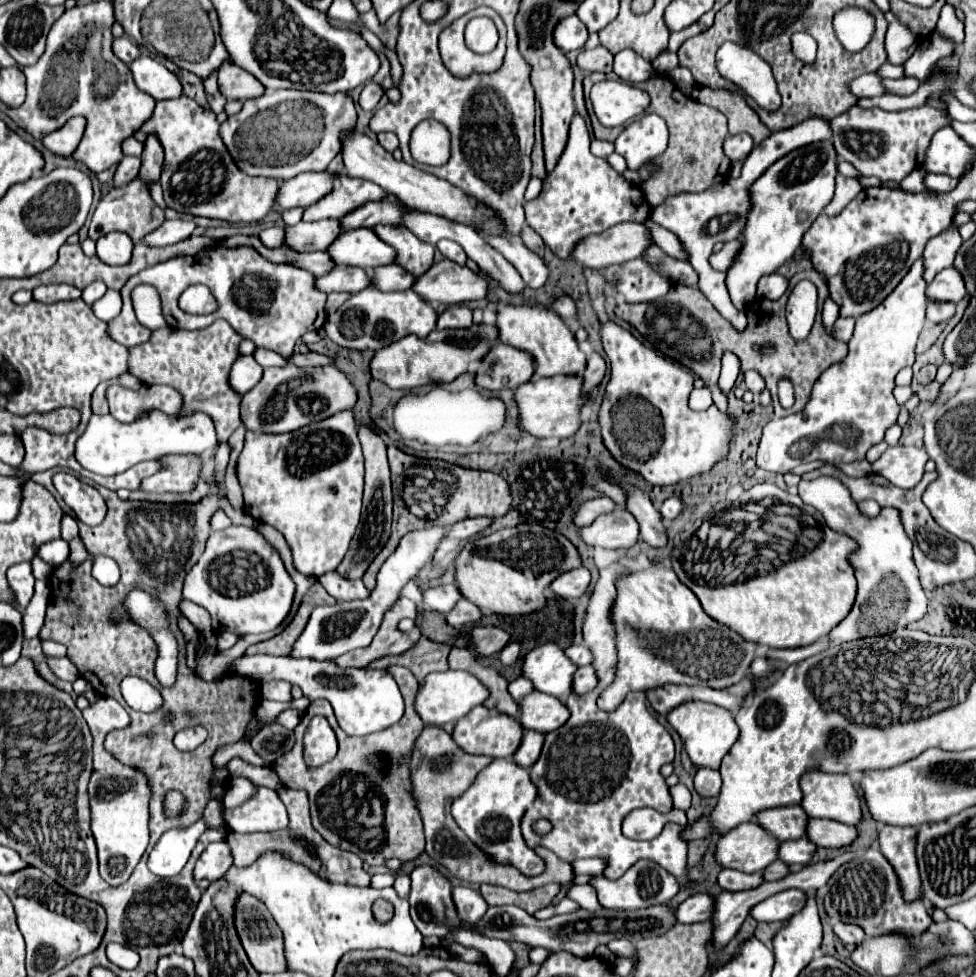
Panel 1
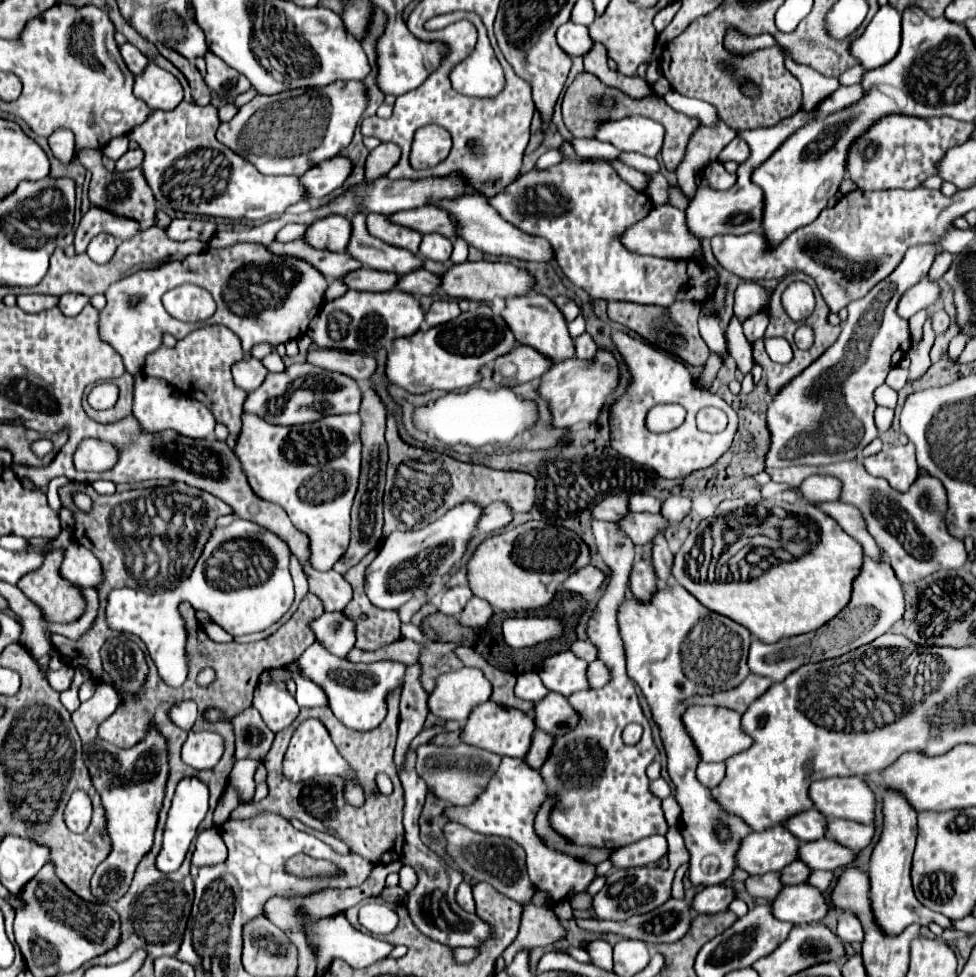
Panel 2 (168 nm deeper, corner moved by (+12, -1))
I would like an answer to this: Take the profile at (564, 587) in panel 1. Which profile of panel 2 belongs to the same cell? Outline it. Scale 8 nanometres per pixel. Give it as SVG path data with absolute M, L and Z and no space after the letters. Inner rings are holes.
M586 566L574 572L566 582L564 588L570 592L578 592L582 596L596 596L606 582L606 572L598 570L596 566Z

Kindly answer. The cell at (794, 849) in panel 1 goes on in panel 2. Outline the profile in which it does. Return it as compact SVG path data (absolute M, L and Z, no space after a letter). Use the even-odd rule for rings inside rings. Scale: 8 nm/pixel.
M820 838L800 844L800 860L814 870L840 870L856 862L858 852L842 846L836 840Z

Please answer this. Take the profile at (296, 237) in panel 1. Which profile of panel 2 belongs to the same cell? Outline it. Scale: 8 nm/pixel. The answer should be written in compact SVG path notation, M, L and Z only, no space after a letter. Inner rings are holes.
M328 216L328 218L316 220L310 226L310 230L304 238L314 248L332 250L332 252L346 252L350 236L352 236L350 218L346 218L346 216Z

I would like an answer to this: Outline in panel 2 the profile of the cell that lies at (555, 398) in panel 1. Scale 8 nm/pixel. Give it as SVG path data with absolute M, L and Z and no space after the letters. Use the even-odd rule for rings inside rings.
M600 348L592 360L580 360L580 358L568 358L562 362L556 362L542 378L540 378L540 396L550 402L552 414L554 414L554 426L558 428L570 428L574 424L594 424L606 404L608 390L614 388L620 380L620 364L616 356L610 350Z

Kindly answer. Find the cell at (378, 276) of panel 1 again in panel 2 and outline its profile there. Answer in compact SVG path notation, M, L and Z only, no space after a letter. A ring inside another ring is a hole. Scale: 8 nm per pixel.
M424 268L414 270L410 274L404 274L398 280L398 288L404 290L404 292L410 292L410 294L426 294L426 296L430 296L430 294L436 292L438 286L440 286L440 276L424 270Z

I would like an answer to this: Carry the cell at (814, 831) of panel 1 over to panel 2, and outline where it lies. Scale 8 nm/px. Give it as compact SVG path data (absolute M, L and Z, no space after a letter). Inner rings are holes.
M828 818L826 838L832 838L832 840L848 846L848 848L862 850L872 842L874 832L876 832L876 828L872 824L860 824L860 822L852 822L852 820Z

